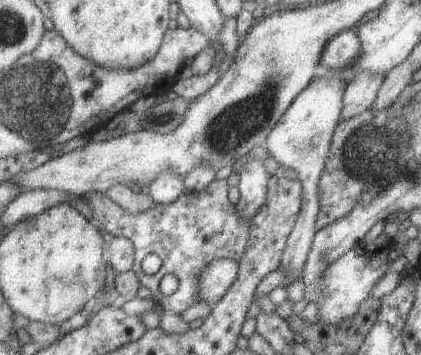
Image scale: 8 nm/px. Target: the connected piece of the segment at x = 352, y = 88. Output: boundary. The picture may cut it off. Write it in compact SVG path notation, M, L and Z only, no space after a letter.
M361 71L344 89L338 122L369 109L375 100L383 75Z

